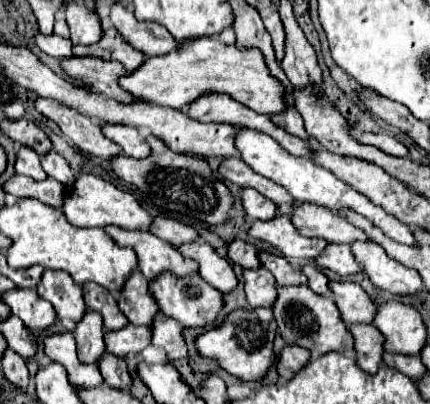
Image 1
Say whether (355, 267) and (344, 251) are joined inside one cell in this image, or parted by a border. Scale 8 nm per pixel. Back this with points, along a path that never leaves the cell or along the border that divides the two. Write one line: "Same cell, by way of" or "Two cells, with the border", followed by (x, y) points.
Same cell, by way of (354, 267)

